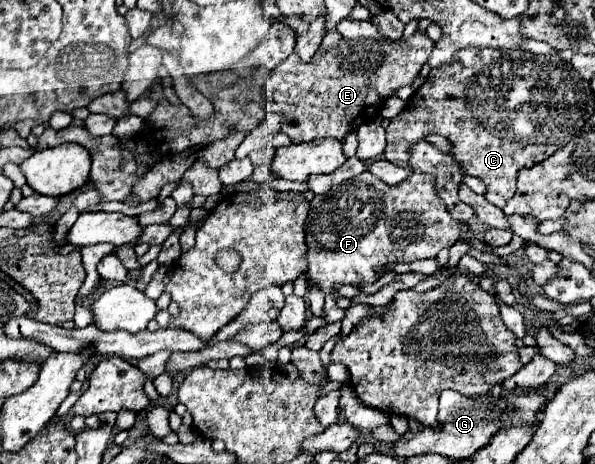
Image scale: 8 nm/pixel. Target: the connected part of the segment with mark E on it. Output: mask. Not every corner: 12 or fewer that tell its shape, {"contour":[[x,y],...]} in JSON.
{"contour":[[426,33],[292,53],[264,85],[292,143],[346,137],[412,85]]}

